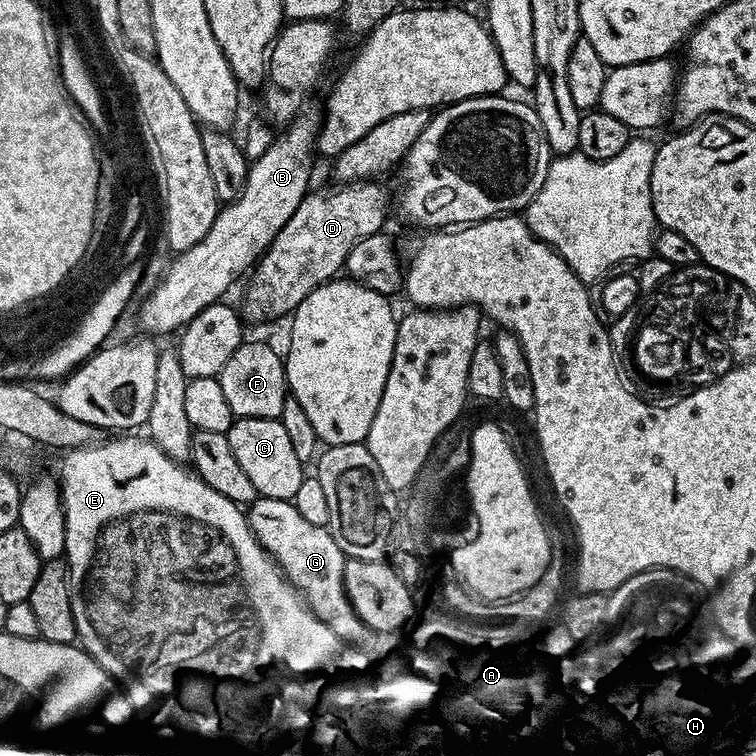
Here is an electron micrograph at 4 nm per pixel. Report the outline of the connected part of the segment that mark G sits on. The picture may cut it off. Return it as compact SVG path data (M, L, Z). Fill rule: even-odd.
M260 496L247 505L246 515L256 540L276 561L281 572L297 588L317 618L326 622L326 626L330 626L330 630L334 630L338 638L350 645L364 646L368 639L373 639L372 629L368 628L366 622L357 614L348 598L344 581L346 557L327 528L314 526L314 522L306 522L306 518L298 513L295 503L265 496Z

